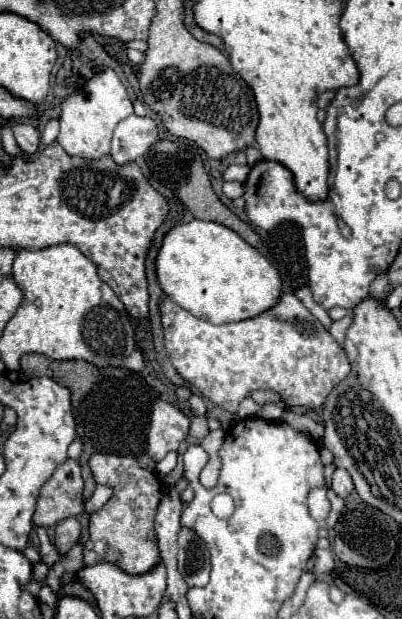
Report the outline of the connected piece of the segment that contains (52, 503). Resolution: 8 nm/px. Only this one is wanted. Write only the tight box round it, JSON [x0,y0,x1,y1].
[32,460,84,528]

